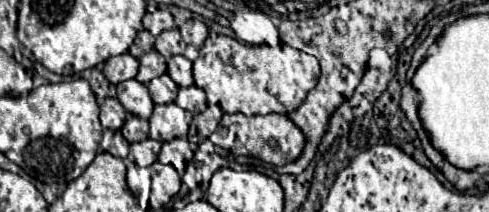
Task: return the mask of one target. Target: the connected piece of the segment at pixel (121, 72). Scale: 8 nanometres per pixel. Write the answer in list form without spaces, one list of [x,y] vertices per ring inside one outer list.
[[[123,53],[123,55],[111,57],[105,61],[103,75],[109,83],[117,85],[121,81],[133,79],[137,75],[137,69],[139,69],[139,61],[135,57],[131,57],[131,53]]]

